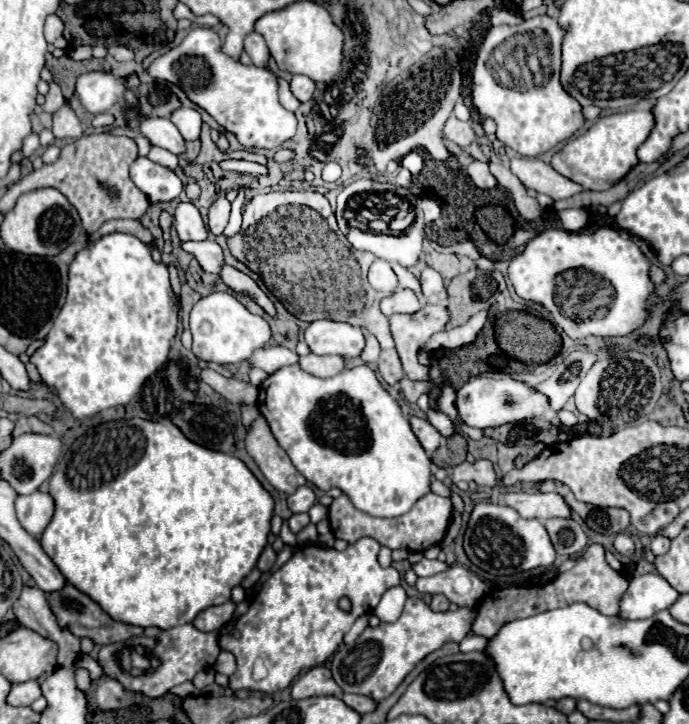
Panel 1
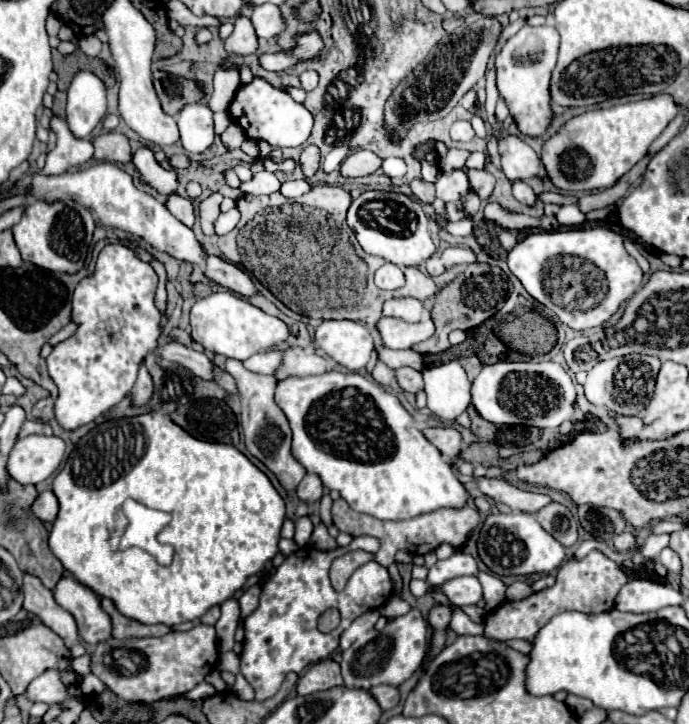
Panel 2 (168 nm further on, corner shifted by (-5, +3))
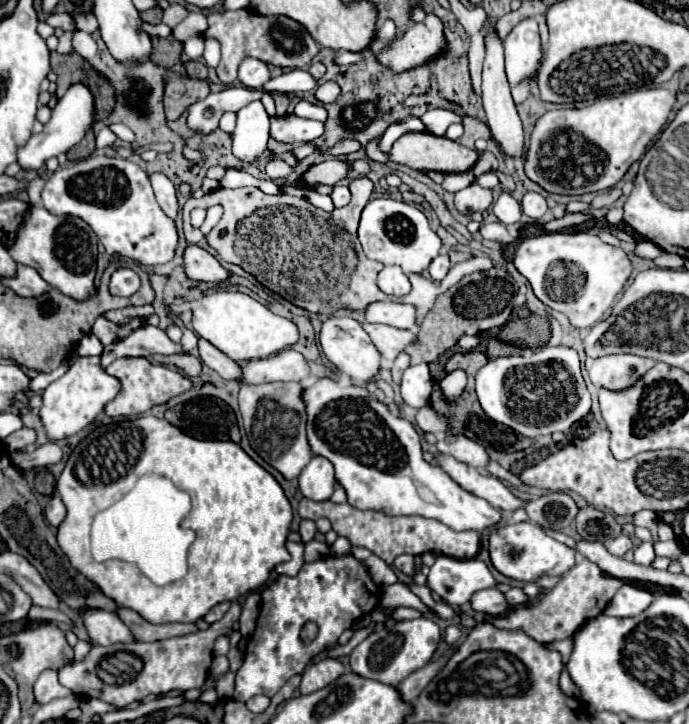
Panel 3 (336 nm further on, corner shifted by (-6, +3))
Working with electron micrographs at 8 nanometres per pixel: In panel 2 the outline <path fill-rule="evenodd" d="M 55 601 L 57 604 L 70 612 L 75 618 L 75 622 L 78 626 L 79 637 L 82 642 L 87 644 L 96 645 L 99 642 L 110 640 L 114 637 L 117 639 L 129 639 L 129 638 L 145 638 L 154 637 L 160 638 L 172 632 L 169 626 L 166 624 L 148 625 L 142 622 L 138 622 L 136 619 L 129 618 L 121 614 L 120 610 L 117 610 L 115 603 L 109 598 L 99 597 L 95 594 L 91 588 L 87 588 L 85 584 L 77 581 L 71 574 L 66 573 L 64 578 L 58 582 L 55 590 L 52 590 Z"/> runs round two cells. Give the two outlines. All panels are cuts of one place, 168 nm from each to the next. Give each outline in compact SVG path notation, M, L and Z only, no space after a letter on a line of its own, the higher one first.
M66 573L52 590L57 604L70 612L78 626L82 642L96 645L112 638L113 623L103 610L102 597Z
M102 597L101 601L103 610L109 614L113 623L112 637L117 639L129 639L129 638L145 638L154 637L160 638L172 632L169 626L166 624L148 625L142 622L138 622L136 619L129 618L121 614L120 610L117 610L115 603L109 598Z

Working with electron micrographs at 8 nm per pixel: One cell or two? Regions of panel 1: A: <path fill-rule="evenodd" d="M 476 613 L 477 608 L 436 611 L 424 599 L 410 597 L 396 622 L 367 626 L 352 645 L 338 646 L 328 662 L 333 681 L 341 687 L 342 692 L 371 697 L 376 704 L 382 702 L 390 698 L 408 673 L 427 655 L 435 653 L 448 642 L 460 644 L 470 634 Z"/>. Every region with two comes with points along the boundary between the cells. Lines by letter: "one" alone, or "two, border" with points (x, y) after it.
A: one

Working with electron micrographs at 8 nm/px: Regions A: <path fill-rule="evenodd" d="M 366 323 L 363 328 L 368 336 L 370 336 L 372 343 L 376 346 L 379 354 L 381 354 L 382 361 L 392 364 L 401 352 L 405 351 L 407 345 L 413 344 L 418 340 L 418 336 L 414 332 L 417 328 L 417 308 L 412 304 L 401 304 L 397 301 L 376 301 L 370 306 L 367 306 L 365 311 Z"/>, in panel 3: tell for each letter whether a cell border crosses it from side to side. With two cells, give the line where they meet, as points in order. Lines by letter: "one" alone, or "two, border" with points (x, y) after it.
A: two, border (366, 322), (385, 323), (410, 330)

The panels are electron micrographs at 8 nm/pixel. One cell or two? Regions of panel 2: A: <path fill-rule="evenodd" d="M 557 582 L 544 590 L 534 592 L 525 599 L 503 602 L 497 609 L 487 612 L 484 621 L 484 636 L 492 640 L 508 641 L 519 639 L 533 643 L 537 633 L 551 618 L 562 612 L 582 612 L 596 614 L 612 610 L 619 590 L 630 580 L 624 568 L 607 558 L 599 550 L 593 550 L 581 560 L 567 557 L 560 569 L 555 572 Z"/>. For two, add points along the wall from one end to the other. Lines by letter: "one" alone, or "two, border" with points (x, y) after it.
A: one

